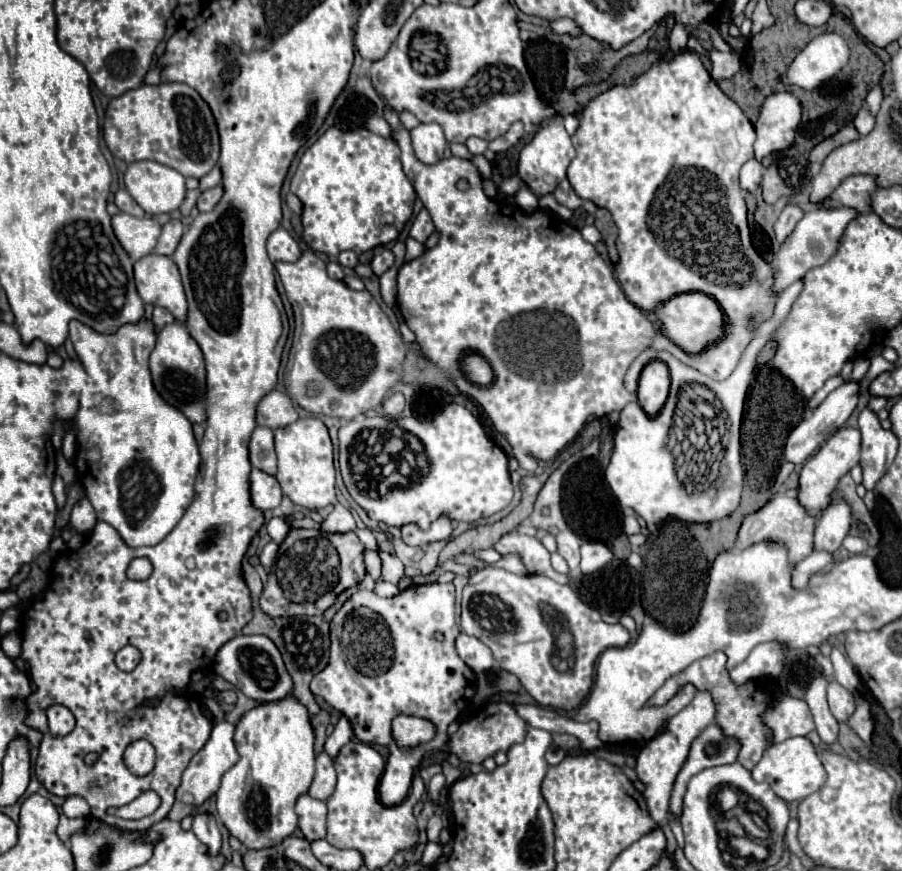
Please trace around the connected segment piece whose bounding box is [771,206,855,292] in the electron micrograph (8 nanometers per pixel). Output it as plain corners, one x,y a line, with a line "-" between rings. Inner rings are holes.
839,206
835,210
823,210
815,208
807,212
795,226
793,234
787,238
785,244
781,244
781,250
777,252
777,258
771,262
775,270
775,292
783,292
789,284
803,278
807,270
813,270
815,266
823,266
831,254
839,248
839,238
843,238
843,230
847,228
847,222
855,218
855,210

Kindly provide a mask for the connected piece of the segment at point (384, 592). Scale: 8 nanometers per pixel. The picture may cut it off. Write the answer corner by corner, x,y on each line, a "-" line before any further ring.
377,582
375,592
377,592
379,596
383,596
383,598
393,598
393,596
399,594
401,590
399,590
395,584
391,584
391,582

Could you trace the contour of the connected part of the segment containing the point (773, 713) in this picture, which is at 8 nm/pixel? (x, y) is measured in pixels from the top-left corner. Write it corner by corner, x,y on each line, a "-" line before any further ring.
791,696
773,702
765,714
765,724
775,732
773,742
783,742
793,736
807,736
815,728
807,702

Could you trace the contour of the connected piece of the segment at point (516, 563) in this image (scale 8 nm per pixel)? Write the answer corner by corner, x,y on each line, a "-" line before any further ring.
507,554
507,556
503,556
497,564
493,564
493,566
497,566
497,568
503,568
503,570
509,570
509,572
513,572
513,574
523,574
525,570
523,570
523,562
517,558
517,556
513,556
513,554

